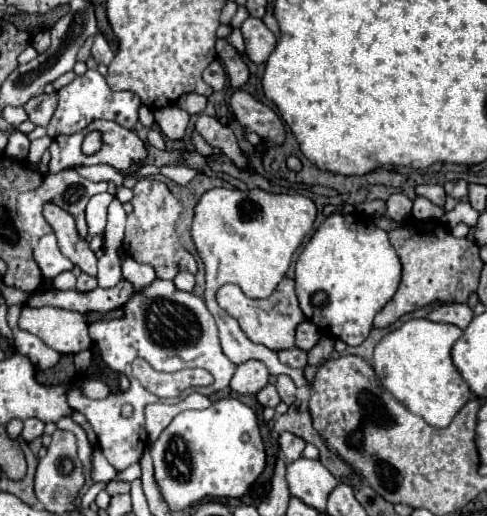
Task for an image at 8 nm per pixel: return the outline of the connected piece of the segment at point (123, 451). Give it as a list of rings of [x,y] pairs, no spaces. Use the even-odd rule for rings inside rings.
[[[132,381],[128,391],[116,393],[116,395],[112,393],[102,401],[84,401],[82,395],[80,382],[75,383],[72,389],[68,391],[68,404],[74,411],[80,411],[86,417],[86,421],[92,425],[94,433],[98,435],[100,449],[102,449],[104,457],[108,459],[108,463],[114,465],[116,471],[122,471],[122,469],[138,463],[142,453],[144,453],[144,447],[148,443],[148,433],[146,433],[146,427],[144,427],[144,407],[154,401],[154,395],[144,393],[144,387],[138,381]],[[126,403],[130,403],[134,407],[130,417],[122,417],[122,413],[120,413],[122,405],[126,405]]]

